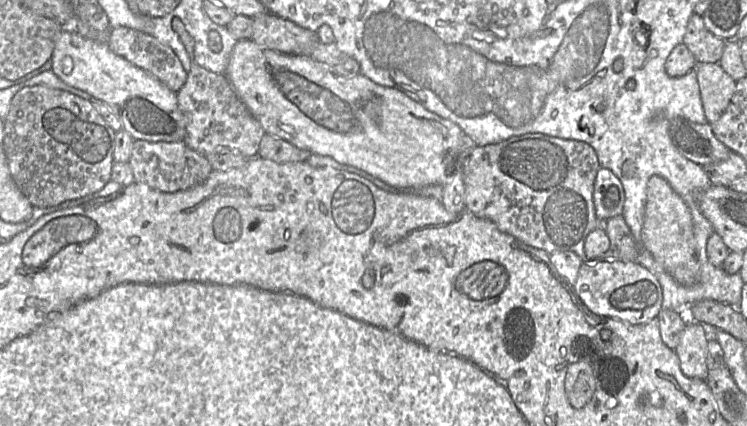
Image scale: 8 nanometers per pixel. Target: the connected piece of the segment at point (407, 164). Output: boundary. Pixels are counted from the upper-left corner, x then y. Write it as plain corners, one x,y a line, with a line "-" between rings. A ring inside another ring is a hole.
241,39
238,40
233,48
225,76
239,98
251,114
260,122
267,134
284,139
299,149
307,150
312,154
328,156
341,164
358,168
394,188
418,188
435,184
444,186
452,180
454,174
462,172
463,175
463,156
469,145
473,144
470,144
468,136
457,124
430,112
400,90
377,84
360,73
356,76
343,76
327,64
314,60
308,55
283,54
261,46
251,39

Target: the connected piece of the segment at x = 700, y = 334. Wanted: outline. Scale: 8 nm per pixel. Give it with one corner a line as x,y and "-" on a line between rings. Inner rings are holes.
689,321
674,349
680,361
682,373
689,378
706,380
708,367
706,364
707,346
710,339
709,328

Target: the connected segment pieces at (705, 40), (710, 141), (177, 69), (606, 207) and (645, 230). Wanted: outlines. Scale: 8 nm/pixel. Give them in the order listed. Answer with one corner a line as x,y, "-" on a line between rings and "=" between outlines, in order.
696,13
689,19
683,43
697,63
719,63
726,45
725,40
706,28
702,15
=
678,116
670,122
669,135
685,158
701,166
724,161
731,152
715,137
709,123
698,124
=
127,27
112,28
107,44
112,52
145,70
175,93
178,93
187,80
188,73
174,51
150,34
=
609,169
598,170
594,183
593,202
596,215
601,220
622,215
625,193
619,178
=
652,176
647,184
641,237
642,246
679,284
689,287
700,281
701,270
694,248
690,209
670,184
660,176

